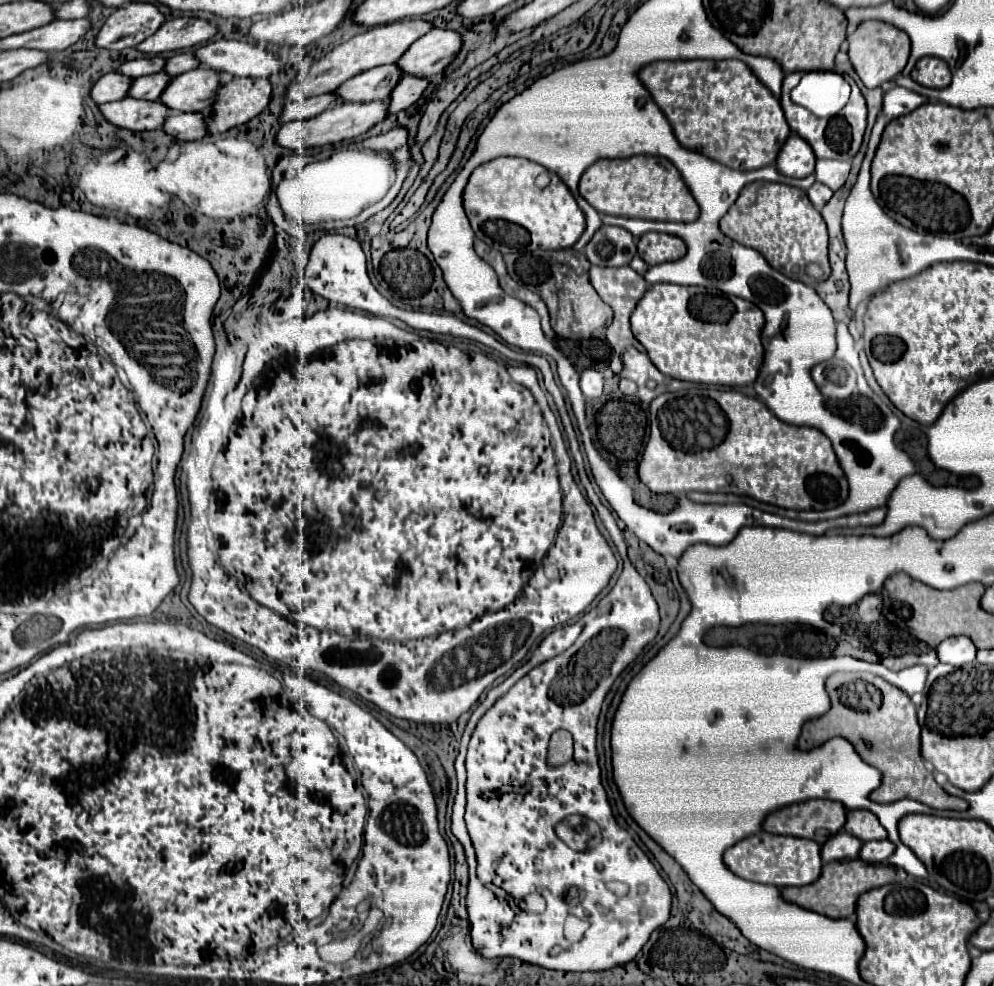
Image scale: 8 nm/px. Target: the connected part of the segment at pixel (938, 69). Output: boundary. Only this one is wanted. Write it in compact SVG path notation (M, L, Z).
M933 56L921 58L915 64L911 76L917 84L929 86L929 88L947 88L951 84L951 70L947 62L943 62L941 58L933 58Z

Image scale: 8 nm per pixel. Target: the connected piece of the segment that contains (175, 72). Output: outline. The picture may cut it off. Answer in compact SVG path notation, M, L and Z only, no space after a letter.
M183 52L183 54L177 54L177 56L173 56L173 58L167 60L165 72L171 74L171 76L179 76L179 74L183 74L187 70L197 68L197 66L199 66L197 64L197 58L191 52Z

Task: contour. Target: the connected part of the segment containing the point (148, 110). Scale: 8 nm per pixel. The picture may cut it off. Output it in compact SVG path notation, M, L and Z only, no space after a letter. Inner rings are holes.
M129 96L119 102L101 104L99 108L111 124L115 124L119 128L135 130L135 132L163 128L165 120L169 116L169 108L165 104L159 104L159 100L145 102L145 100L133 100Z

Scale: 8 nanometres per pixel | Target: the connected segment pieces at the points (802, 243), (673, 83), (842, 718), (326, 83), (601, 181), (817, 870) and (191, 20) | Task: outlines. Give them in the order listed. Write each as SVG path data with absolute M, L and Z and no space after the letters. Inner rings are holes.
M777 182L747 184L737 202L721 220L721 232L735 242L755 248L765 260L799 282L815 286L831 274L827 260L827 228L821 214L813 208L807 194L799 188Z
M677 60L677 62L651 62L639 72L641 82L651 92L657 106L663 110L673 126L677 140L689 148L709 156L735 170L757 170L775 162L781 144L791 134L785 120L781 102L771 90L751 72L741 60Z
M837 672L831 678L827 678L827 690L831 696L831 708L825 716L811 718L809 722L805 722L801 738L799 738L801 750L815 748L833 736L843 736L853 744L857 754L867 764L879 768L883 774L881 786L869 796L871 800L887 804L887 802L897 802L903 798L913 798L931 808L937 808L937 810L967 810L969 808L969 804L965 800L947 794L935 782L933 772L929 768L925 768L923 756L921 756L921 738L919 738L921 730L919 730L919 722L917 722L917 708L903 690L899 690L897 686L891 686L883 678L869 674L869 672L857 672L857 674ZM857 678L865 680L867 684L875 686L881 692L879 708L875 708L871 712L859 712L859 710L847 708L841 702L841 688L845 686L847 680L857 680Z
M421 18L399 20L399 22L391 22L391 24L383 24L383 26L373 26L367 32L357 34L351 40L347 40L345 44L333 48L319 62L315 62L309 68L307 76L303 80L299 80L287 92L287 98L303 102L303 100L307 100L311 96L325 94L325 92L331 92L331 90L339 88L339 84L343 84L345 80L353 78L353 76L357 76L357 74L361 74L361 72L365 72L369 68L383 66L383 64L393 64L393 62L397 62L405 54L405 50L409 50L409 46L415 40L419 40L421 36L425 36L429 30L433 30L433 24L427 22L427 20L421 20Z
M657 156L597 160L581 176L579 194L601 214L663 222L693 222L699 216L699 206L685 186L679 170L667 158Z
M767 832L753 834L737 842L735 846L731 846L725 852L725 864L739 878L759 882L759 884L773 884L779 888L813 884L813 880L817 880L817 876L821 874L821 866L823 866L821 846L817 842L805 838L793 838L793 836L767 834Z
M181 16L167 20L153 36L143 40L137 50L145 54L161 54L171 50L183 50L197 46L201 42L209 42L217 34L217 26L205 18Z

